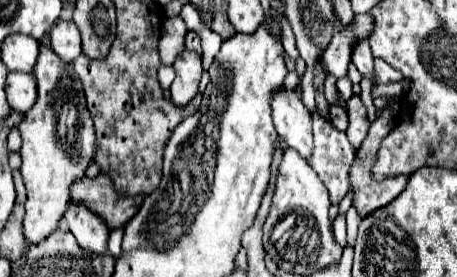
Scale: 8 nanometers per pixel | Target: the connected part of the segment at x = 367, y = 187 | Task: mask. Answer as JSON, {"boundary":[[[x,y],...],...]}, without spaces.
{"boundary":[[[384,110],[370,126],[362,146],[356,150],[356,160],[350,170],[350,184],[354,188],[354,206],[358,208],[360,216],[370,214],[370,210],[376,210],[378,206],[386,206],[392,198],[400,194],[396,192],[392,178],[378,182],[372,174],[372,166],[378,160],[378,144],[392,128],[394,118],[388,110]]]}

